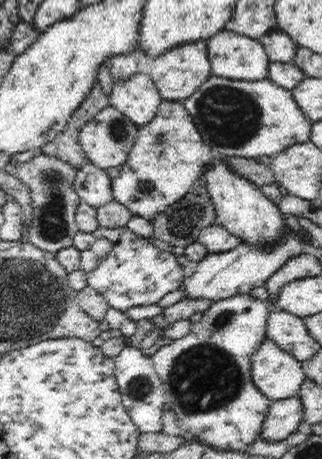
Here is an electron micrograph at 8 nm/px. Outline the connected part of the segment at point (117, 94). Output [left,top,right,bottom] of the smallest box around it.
[109,72,163,126]

